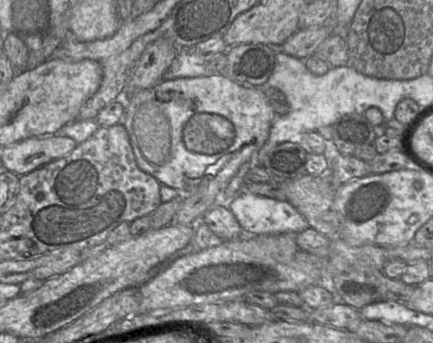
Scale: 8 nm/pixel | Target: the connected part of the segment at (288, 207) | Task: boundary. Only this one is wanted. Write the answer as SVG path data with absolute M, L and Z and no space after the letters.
M239 194L228 207L247 235L300 233L309 227L302 214L286 200Z

